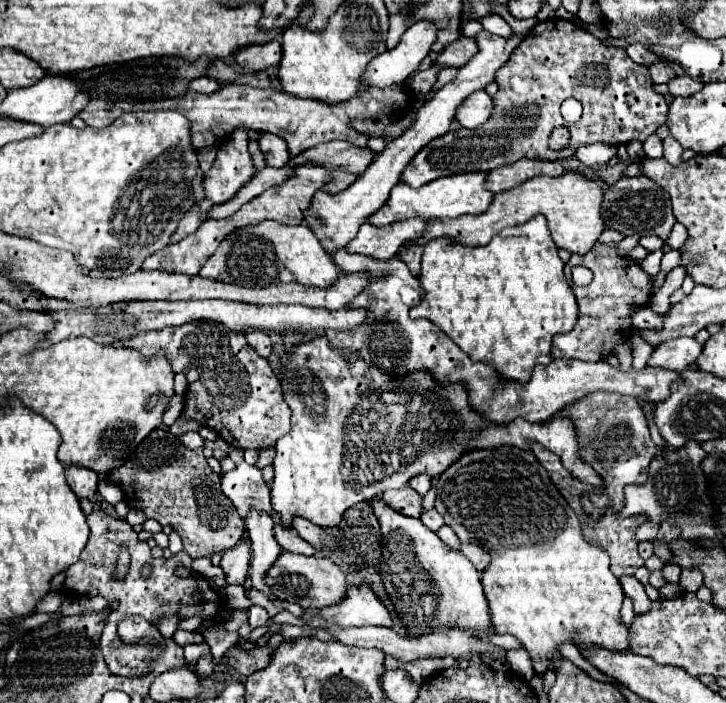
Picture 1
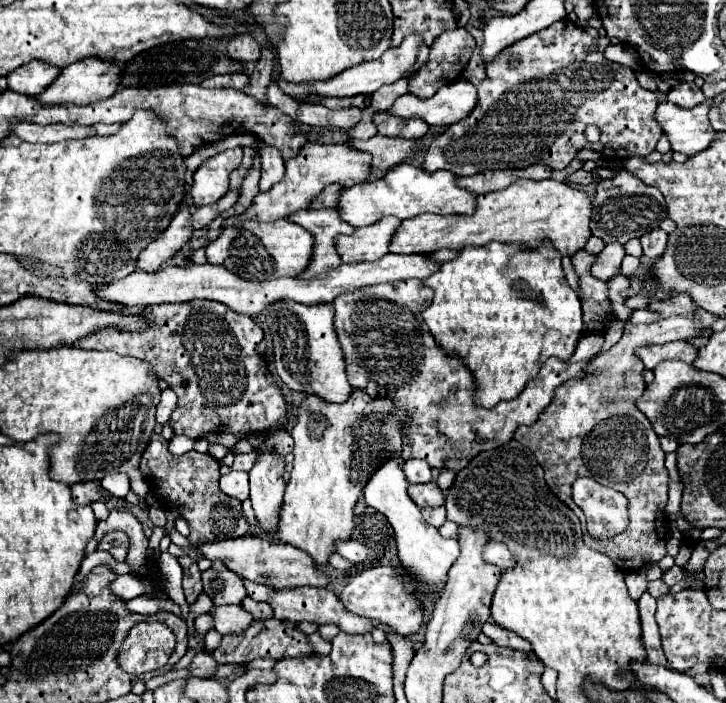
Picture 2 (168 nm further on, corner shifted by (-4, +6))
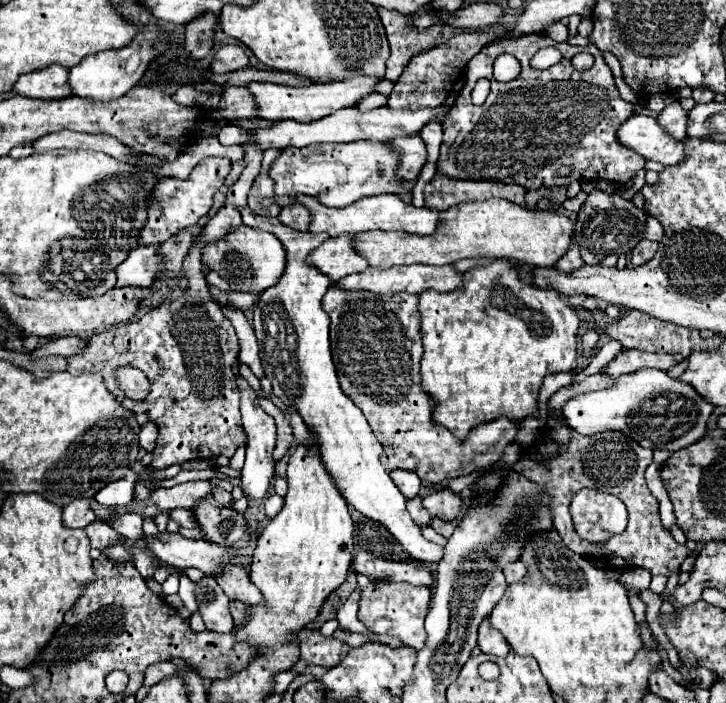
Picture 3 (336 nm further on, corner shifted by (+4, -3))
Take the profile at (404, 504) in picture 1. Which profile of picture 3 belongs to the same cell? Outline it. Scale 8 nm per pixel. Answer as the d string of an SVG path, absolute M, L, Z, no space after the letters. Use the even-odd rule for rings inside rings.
M442 489L436 493L430 493L426 497L422 497L422 507L432 515L438 517L442 521L452 521L456 517L456 511L460 509L460 495Z

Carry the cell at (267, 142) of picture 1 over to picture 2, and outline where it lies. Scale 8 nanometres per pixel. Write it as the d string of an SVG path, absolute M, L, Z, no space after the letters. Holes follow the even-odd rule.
M268 144L260 148L262 158L262 178L260 178L260 192L268 192L280 178L284 178L284 160L280 158L280 152Z

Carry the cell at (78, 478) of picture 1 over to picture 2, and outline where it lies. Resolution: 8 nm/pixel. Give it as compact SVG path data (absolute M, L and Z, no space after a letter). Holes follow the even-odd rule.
M82 482L72 486L72 500L78 506L88 506L92 502L98 502L100 498L102 498L100 482Z

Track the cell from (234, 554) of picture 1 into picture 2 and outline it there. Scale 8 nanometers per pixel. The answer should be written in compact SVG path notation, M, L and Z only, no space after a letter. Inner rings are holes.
M202 572L204 592L212 598L214 606L240 604L246 596L244 580L232 572Z

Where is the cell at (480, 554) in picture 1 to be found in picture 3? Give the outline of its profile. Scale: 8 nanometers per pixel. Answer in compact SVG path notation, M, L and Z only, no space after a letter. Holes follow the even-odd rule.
M512 561L512 563L506 563L506 567L502 569L504 575L506 575L506 583L516 583L522 579L522 575L526 573L526 567L524 563L520 561Z

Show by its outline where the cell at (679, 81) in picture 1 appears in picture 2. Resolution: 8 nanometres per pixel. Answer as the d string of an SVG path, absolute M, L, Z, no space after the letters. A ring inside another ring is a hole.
M680 82L676 84L668 94L666 94L668 102L680 106L680 108L692 108L692 106L698 106L700 102L704 102L704 94L700 88L692 86L690 82Z

